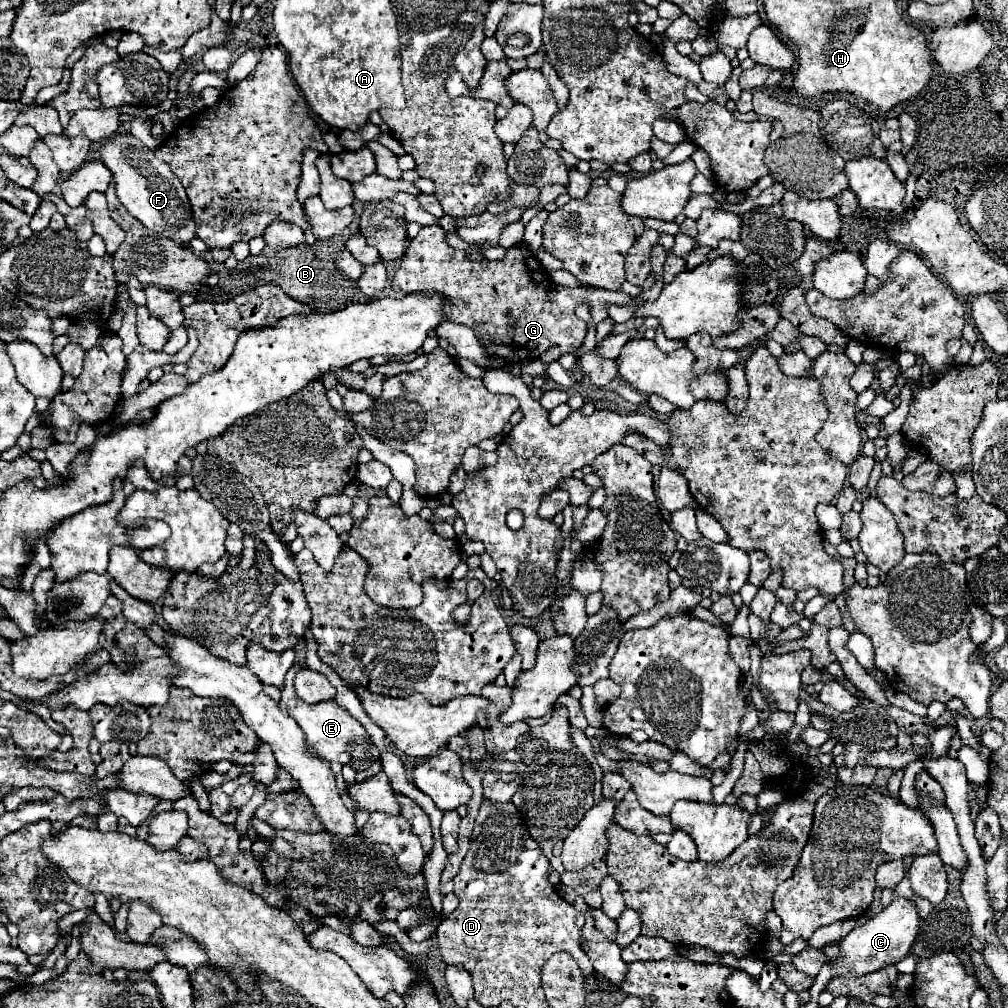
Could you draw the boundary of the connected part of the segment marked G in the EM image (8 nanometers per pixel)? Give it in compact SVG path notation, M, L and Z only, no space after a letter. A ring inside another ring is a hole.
M438 225L422 227L416 239L412 239L402 265L392 277L392 287L404 293L424 291L448 297L450 307L446 309L446 319L468 325L476 331L476 337L490 355L486 369L496 363L514 363L538 357L554 343L562 353L574 353L588 331L586 321L574 315L578 303L586 303L590 307L592 321L600 323L608 319L608 305L630 305L636 301L636 297L624 291L614 293L600 287L556 287L548 281L546 271L540 267L534 253L524 245L508 249L504 261L468 261L464 251L448 245L444 229ZM476 325L486 325L486 329L478 331Z

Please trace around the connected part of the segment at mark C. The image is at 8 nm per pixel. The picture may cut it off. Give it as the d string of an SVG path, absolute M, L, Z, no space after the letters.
M894 897L892 903L884 907L876 917L868 919L864 925L858 925L840 941L842 959L834 963L836 977L838 975L858 977L858 975L872 973L876 969L902 961L906 955L910 955L910 947L916 939L918 925L920 925L920 915L918 915L918 905L914 903L914 899Z

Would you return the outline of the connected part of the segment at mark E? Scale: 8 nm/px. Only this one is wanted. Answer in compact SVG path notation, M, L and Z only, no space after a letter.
M290 677L286 679L286 689L284 689L284 695L278 705L290 717L296 719L296 723L300 725L300 729L306 735L306 749L312 751L314 755L318 755L322 761L350 765L356 771L362 771L362 769L368 769L380 757L380 751L370 741L368 731L346 709L342 709L336 701L326 701L326 703L316 703L316 705L308 705L304 701L300 701L294 693L294 685L292 685Z

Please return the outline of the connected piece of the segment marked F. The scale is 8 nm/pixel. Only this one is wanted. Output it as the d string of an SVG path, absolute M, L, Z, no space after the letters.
M120 133L102 145L100 159L114 175L118 199L122 201L126 211L144 227L180 245L188 245L196 237L196 223L192 217L190 201L186 197L186 189L172 173L172 169L164 161L160 161L142 141L138 141L130 133Z

